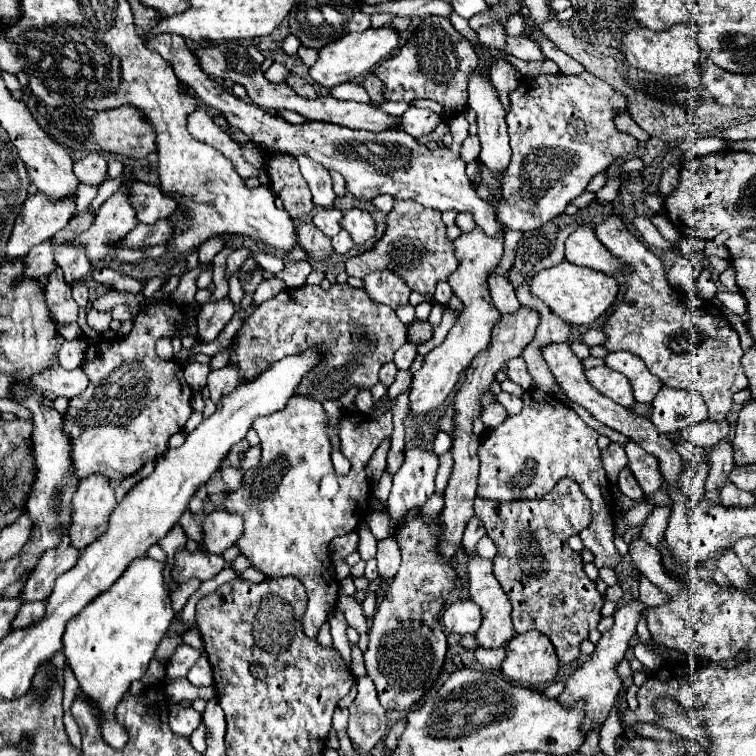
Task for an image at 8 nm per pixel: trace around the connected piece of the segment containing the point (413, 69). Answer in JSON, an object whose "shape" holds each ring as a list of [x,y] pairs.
{"shape":[[[425,17],[411,39],[389,59],[381,61],[373,73],[385,83],[387,101],[433,99],[445,107],[445,117],[467,109],[467,77],[477,65],[477,55],[469,39],[461,39],[457,29],[445,17]]]}

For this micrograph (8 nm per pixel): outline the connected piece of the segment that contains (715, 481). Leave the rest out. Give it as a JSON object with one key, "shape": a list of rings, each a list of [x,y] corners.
{"shape":[[[727,437],[721,443],[717,443],[717,447],[709,447],[709,461],[711,461],[711,471],[707,477],[705,499],[719,503],[717,485],[721,487],[723,481],[727,481],[727,475],[733,467],[733,449],[731,449],[731,441]]]}

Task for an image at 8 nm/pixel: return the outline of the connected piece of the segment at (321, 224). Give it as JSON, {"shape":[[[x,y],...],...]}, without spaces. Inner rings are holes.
{"shape":[[[337,207],[331,209],[321,209],[313,215],[313,223],[329,237],[337,235],[341,231],[341,219],[343,219],[343,211]]]}

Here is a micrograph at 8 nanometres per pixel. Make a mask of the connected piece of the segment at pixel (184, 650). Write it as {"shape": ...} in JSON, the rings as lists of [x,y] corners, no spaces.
{"shape":[[[179,645],[165,665],[165,679],[175,681],[187,677],[189,669],[195,665],[197,659],[199,659],[199,651],[195,651],[189,645]]]}

